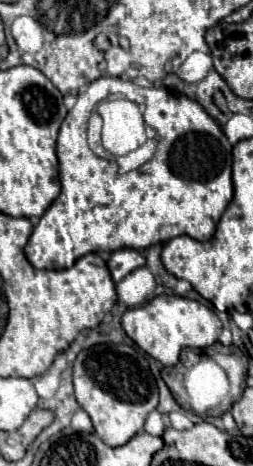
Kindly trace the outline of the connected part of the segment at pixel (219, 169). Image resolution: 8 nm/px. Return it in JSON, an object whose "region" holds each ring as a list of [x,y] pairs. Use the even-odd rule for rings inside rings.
{"region":[[[102,76],[102,78],[94,80],[94,82],[90,82],[90,84],[84,88],[84,92],[80,92],[80,96],[78,96],[78,102],[76,102],[76,106],[72,108],[72,112],[68,112],[66,120],[62,122],[62,128],[60,128],[60,134],[58,134],[58,148],[56,148],[56,152],[58,152],[58,162],[60,162],[60,184],[62,184],[62,192],[60,192],[60,196],[58,196],[58,202],[62,204],[62,208],[64,208],[64,210],[58,210],[58,208],[56,208],[56,200],[54,200],[54,204],[52,204],[52,206],[50,206],[50,208],[44,212],[44,216],[42,216],[42,218],[40,218],[40,222],[36,224],[36,228],[34,228],[34,232],[32,232],[30,240],[28,240],[28,244],[26,244],[26,248],[24,248],[24,252],[26,252],[26,258],[30,260],[30,264],[32,264],[34,268],[48,268],[48,270],[52,270],[52,268],[54,268],[54,270],[60,270],[60,268],[70,268],[70,266],[72,266],[72,264],[74,264],[74,262],[76,262],[80,256],[84,256],[84,254],[90,254],[90,252],[114,252],[114,250],[120,250],[120,248],[136,248],[136,250],[138,250],[138,248],[148,248],[148,246],[152,246],[152,244],[166,242],[166,240],[170,240],[170,238],[176,238],[176,236],[180,236],[180,234],[186,234],[186,236],[190,236],[190,238],[194,238],[194,240],[210,240],[210,238],[212,238],[212,234],[214,234],[214,230],[216,230],[216,224],[218,224],[218,220],[220,220],[222,212],[224,212],[224,210],[228,208],[228,204],[232,202],[232,146],[230,146],[228,138],[224,136],[224,132],[222,132],[220,124],[218,124],[216,120],[212,120],[212,118],[206,114],[206,110],[204,110],[204,108],[202,108],[198,102],[194,102],[192,98],[188,98],[188,96],[182,96],[182,94],[178,94],[178,92],[172,92],[172,90],[170,90],[170,88],[166,88],[166,86],[150,86],[150,88],[140,88],[140,86],[136,86],[132,80],[122,80],[122,78],[112,78],[112,76]],[[114,94],[122,94],[126,100],[130,100],[130,102],[134,102],[134,104],[138,104],[138,106],[140,106],[140,102],[144,104],[144,128],[146,128],[146,126],[152,126],[152,128],[154,128],[154,132],[156,132],[156,138],[154,138],[154,132],[152,132],[150,128],[148,128],[148,140],[146,140],[146,134],[118,132],[118,124],[116,124],[116,120],[104,120],[104,128],[102,128],[102,120],[98,118],[98,114],[102,114],[102,112],[100,112],[100,108],[102,108],[100,104],[102,104],[102,102],[106,102],[106,100],[108,100],[110,96],[114,96]],[[100,128],[102,128],[102,148],[104,148],[106,152],[110,152],[110,154],[116,154],[116,156],[120,156],[120,154],[128,154],[128,152],[132,152],[134,148],[138,148],[138,146],[142,146],[142,144],[146,142],[146,144],[144,144],[144,146],[142,146],[142,148],[136,152],[136,158],[128,158],[128,160],[126,160],[126,164],[118,164],[118,170],[120,170],[120,172],[128,172],[128,174],[116,174],[116,172],[110,172],[110,174],[108,174],[108,172],[106,172],[106,164],[104,164],[100,158],[96,158],[96,156],[92,154],[90,146],[92,146],[92,148],[94,148],[96,144],[100,146]],[[204,208],[208,208],[208,210],[212,210],[212,212],[214,212],[214,208],[216,208],[216,214],[214,214],[214,218],[190,218],[190,216],[192,216],[192,212],[194,212],[194,214],[196,214],[196,212],[200,214]]]}

